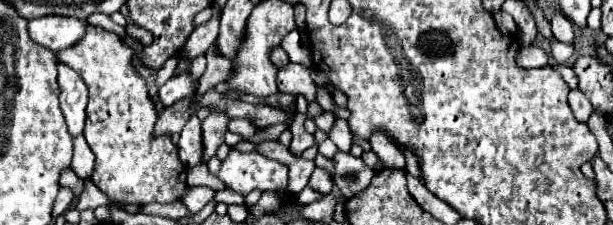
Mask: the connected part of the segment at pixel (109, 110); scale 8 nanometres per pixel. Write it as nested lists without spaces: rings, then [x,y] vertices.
[[[87,24],[85,36],[71,48],[57,52],[59,62],[81,74],[89,88],[85,140],[95,154],[93,184],[113,202],[177,202],[187,190],[187,168],[177,156],[169,136],[155,138],[153,126],[157,110],[147,94],[147,86],[131,66],[133,50],[117,34]]]

